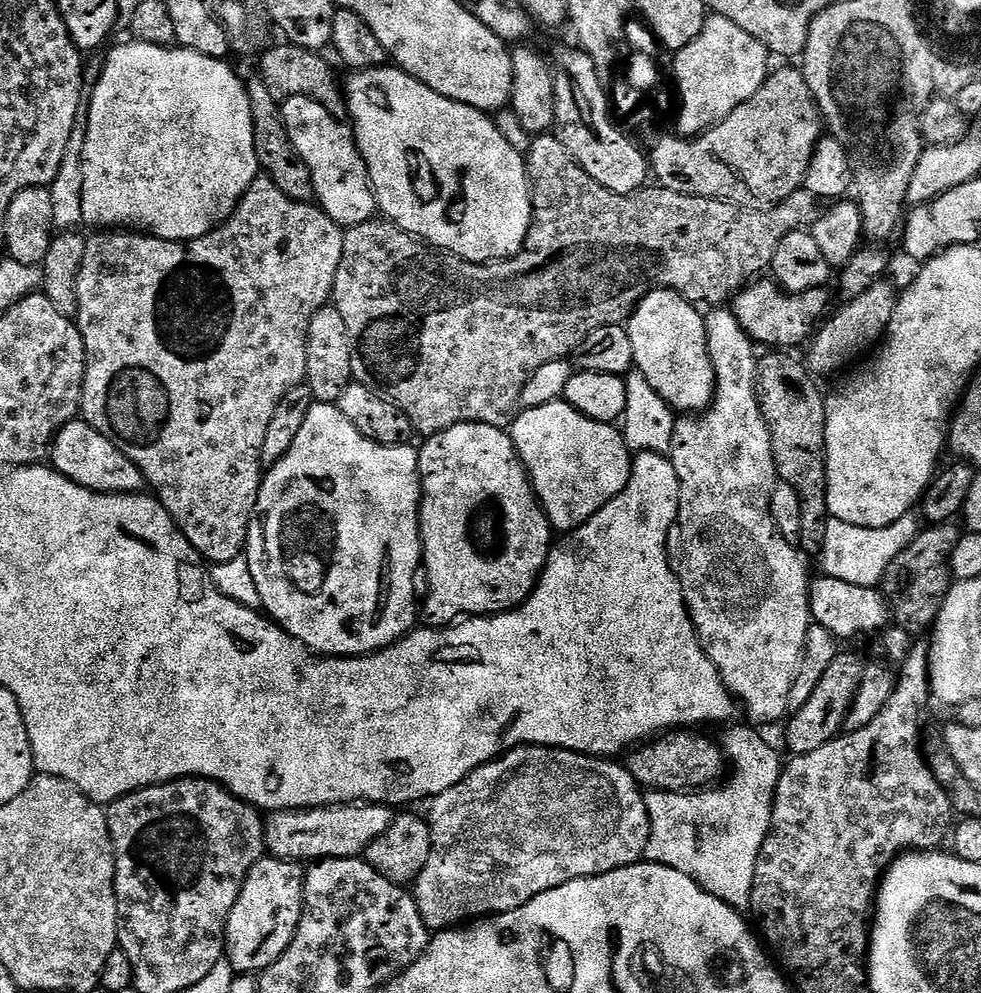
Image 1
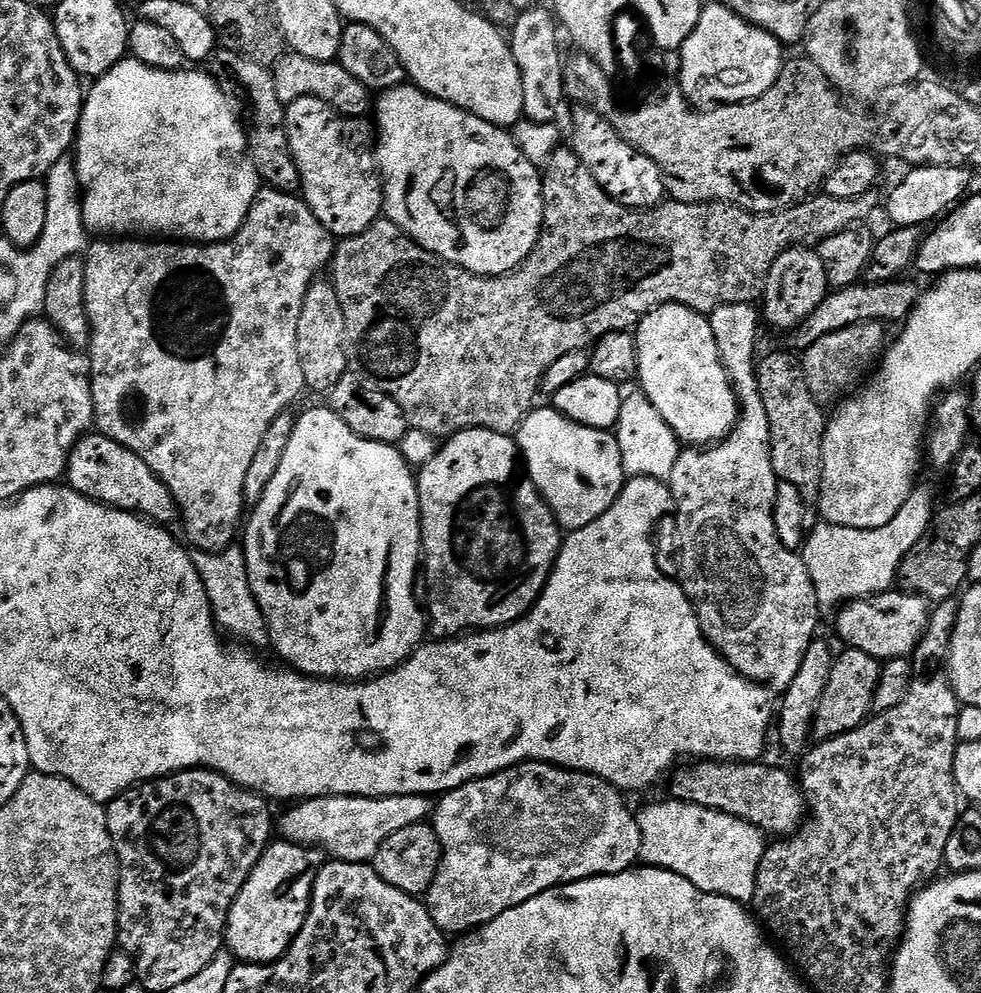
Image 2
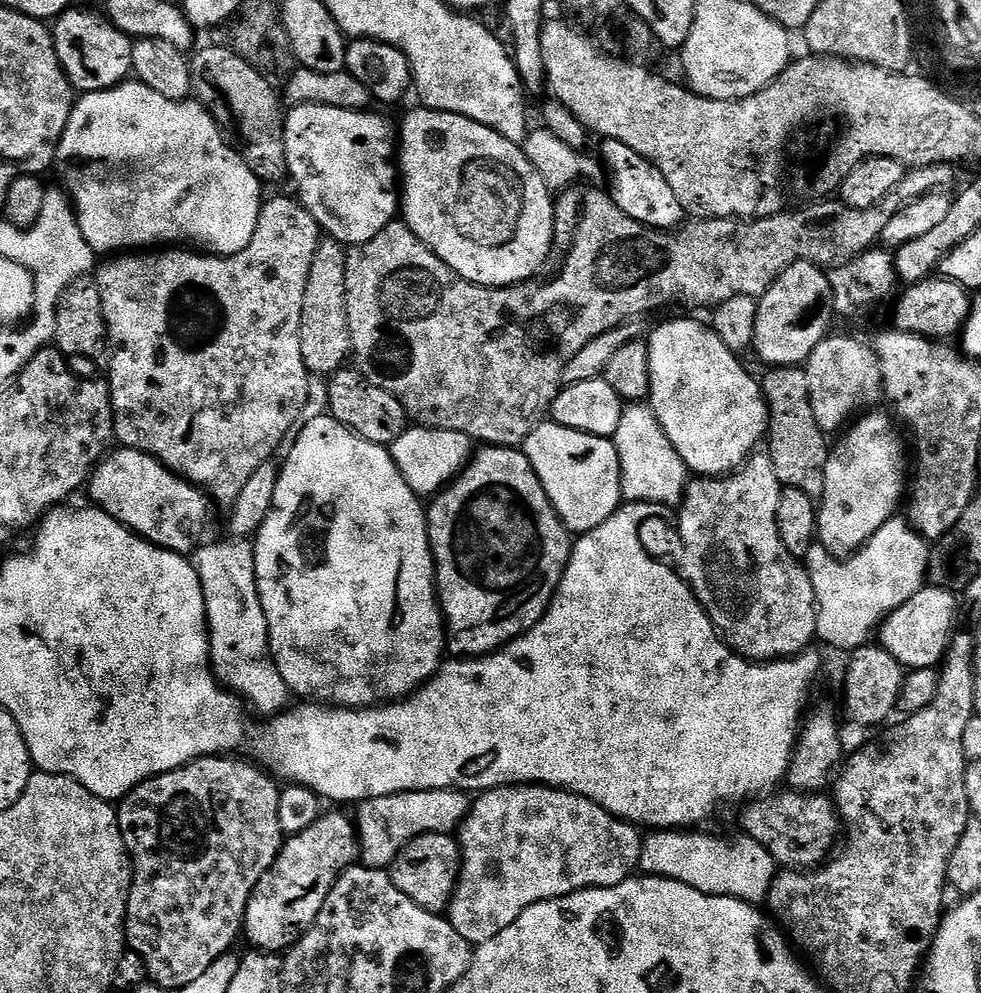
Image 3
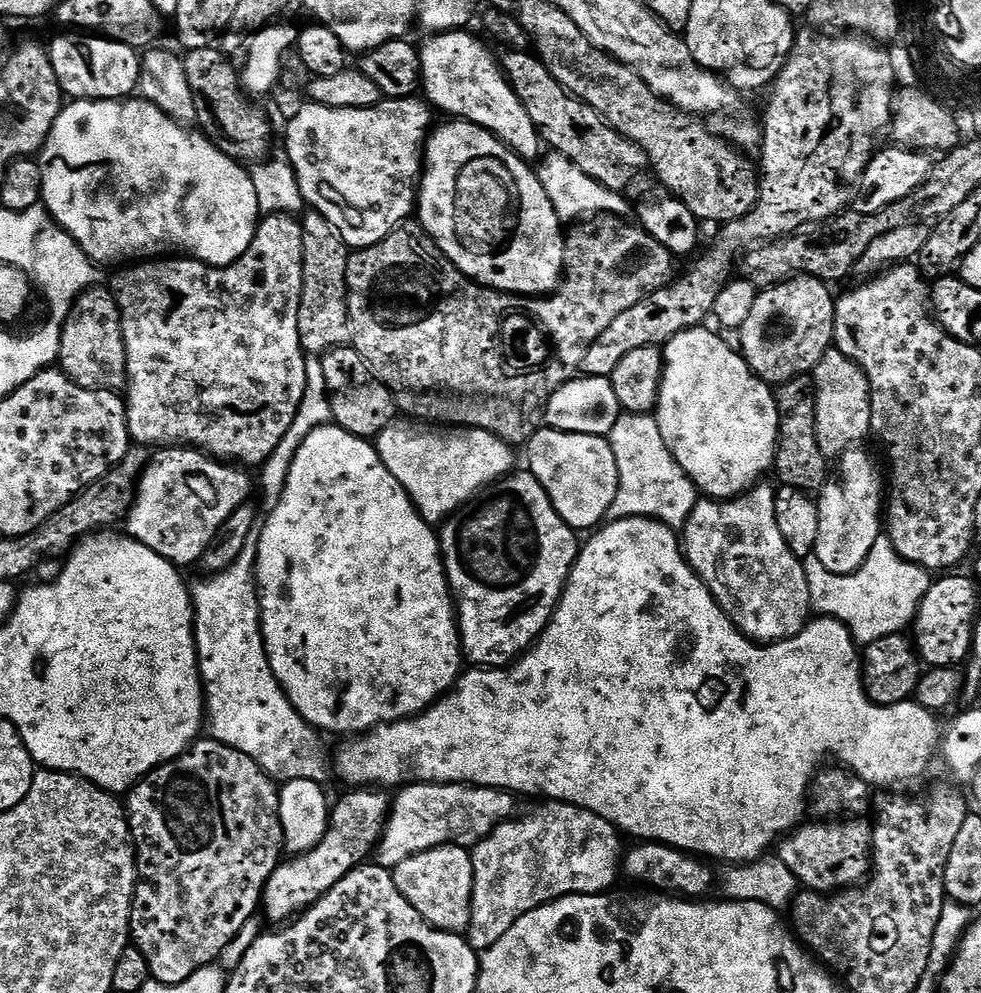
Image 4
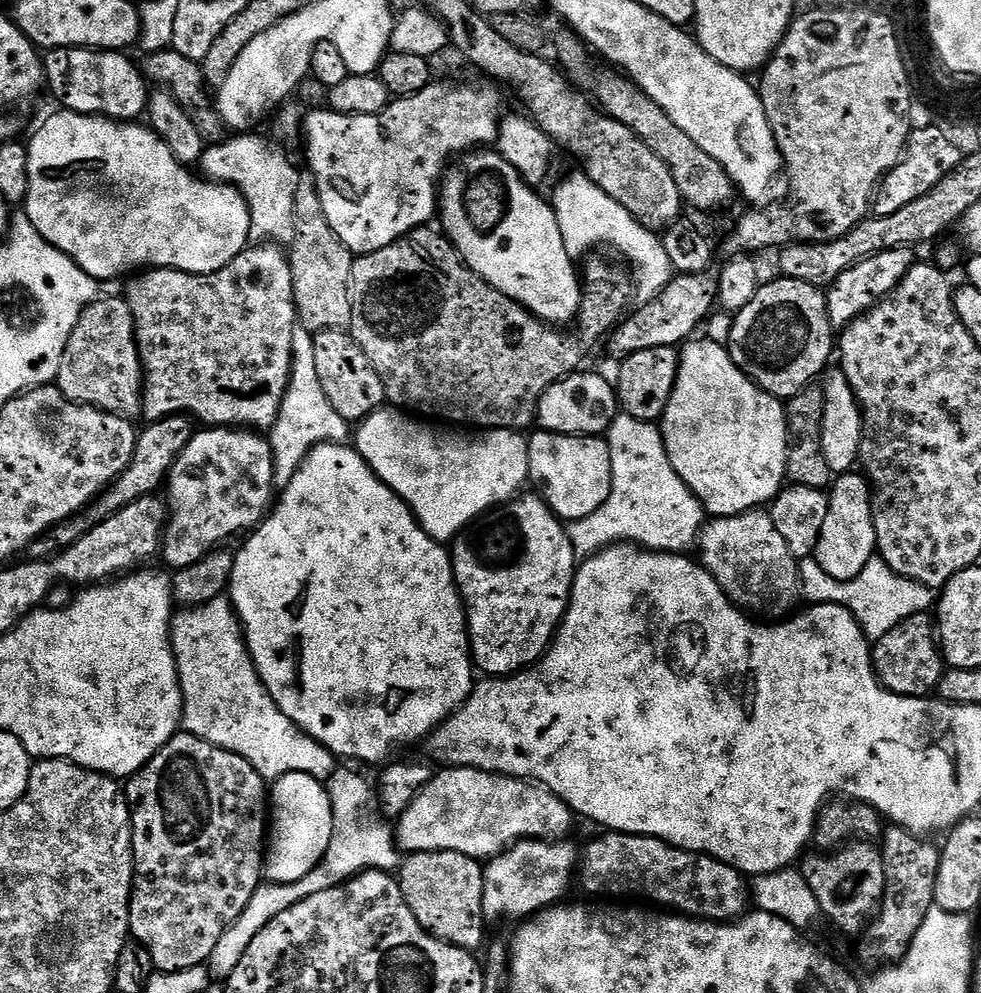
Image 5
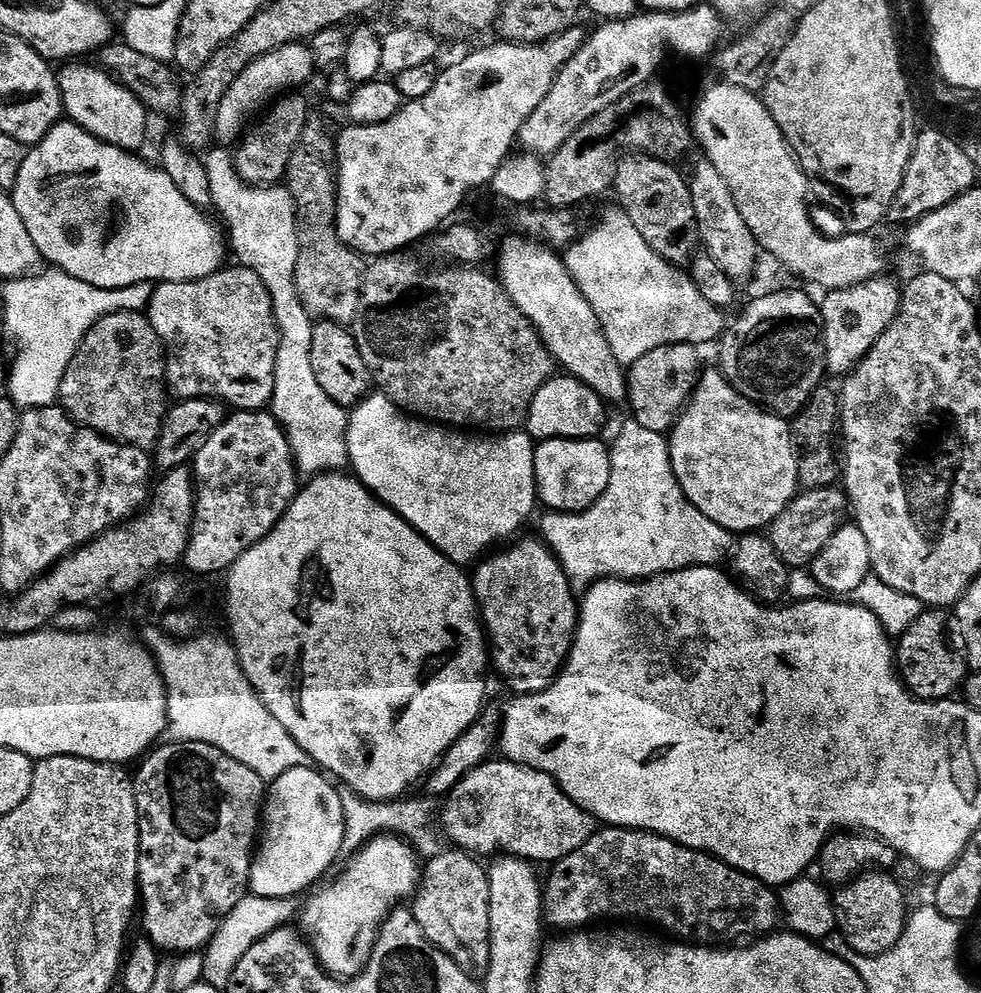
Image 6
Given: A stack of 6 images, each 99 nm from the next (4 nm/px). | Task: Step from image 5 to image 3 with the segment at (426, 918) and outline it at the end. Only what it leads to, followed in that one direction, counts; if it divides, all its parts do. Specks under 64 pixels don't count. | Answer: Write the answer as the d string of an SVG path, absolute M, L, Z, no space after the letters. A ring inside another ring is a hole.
M427 832L406 844L392 859L390 875L394 886L428 912L443 913L452 900L460 876L460 846L449 833Z

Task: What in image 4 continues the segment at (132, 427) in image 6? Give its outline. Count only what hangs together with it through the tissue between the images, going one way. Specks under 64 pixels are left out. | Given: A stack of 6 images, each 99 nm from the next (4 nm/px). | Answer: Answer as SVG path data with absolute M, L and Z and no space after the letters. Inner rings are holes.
M107 287L86 288L73 302L60 335L58 367L83 388L101 388L107 392L116 392L125 387L128 367L120 311L115 296Z

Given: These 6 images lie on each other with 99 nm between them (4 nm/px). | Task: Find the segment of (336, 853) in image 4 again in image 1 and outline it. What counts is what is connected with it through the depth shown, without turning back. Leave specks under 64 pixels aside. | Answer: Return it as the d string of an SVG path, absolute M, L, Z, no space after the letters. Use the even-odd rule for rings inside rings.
M261 858L244 876L238 902L234 902L228 915L228 925L224 927L226 963L232 967L233 973L251 974L269 968L290 946L296 927L300 925L300 915L304 913L304 874L305 869L291 860Z

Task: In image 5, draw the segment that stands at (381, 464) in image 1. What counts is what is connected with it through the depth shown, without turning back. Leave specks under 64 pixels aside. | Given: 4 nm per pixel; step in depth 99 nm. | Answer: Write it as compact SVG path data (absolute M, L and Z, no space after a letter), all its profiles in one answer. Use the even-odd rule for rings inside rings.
M326 443L311 449L305 460L301 462L297 474L295 474L289 484L279 493L274 507L269 511L268 515L265 516L262 531L264 531L264 533L262 533L260 537L256 537L256 534L249 535L247 539L245 539L249 540L235 553L233 574L230 583L230 599L236 610L236 615L240 618L240 627L243 628L244 638L248 642L248 652L252 656L252 661L258 670L260 680L266 686L270 698L274 698L278 710L282 710L282 714L286 714L286 718L290 718L290 722L294 722L306 734L310 734L310 738L314 738L322 746L326 746L326 750L330 750L341 761L356 762L352 760L361 760L364 764L381 763L380 765L383 765L385 762L391 761L393 757L395 757L392 755L394 755L399 748L404 748L407 744L416 744L419 740L420 743L427 741L428 737L440 727L442 721L453 716L454 713L468 701L474 687L474 679L472 680L472 672L474 673L472 643L468 640L466 609L460 595L460 589L456 587L456 571L452 568L452 557L449 549L445 547L441 541L430 538L430 534L426 534L426 530L422 530L422 526L416 521L416 515L406 506L406 502L402 498L398 498L398 494L394 494L394 490L390 490L390 486L386 486L378 479L374 474L374 470L370 470L370 466L363 460L355 447L349 446L347 443Z

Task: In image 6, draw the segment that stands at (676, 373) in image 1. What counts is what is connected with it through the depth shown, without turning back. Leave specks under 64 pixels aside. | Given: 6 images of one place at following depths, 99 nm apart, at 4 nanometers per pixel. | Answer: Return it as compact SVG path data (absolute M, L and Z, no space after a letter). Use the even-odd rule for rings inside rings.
M713 370L713 372L705 371L701 375L699 382L696 383L696 391L693 392L692 399L689 400L687 408L680 413L680 421L672 427L667 441L670 458L674 466L674 474L686 494L686 498L690 502L694 502L694 506L698 506L698 510L702 510L702 514L706 514L706 518L710 518L710 522L718 522L718 526L722 526L727 532L733 534L756 534L761 530L767 529L774 522L774 518L778 518L778 514L782 514L782 510L786 510L788 503L798 494L800 479L798 478L796 445L792 442L792 429L789 421L785 417L776 415L775 412L765 410L756 401L748 400L741 392L734 390L732 383L719 370Z

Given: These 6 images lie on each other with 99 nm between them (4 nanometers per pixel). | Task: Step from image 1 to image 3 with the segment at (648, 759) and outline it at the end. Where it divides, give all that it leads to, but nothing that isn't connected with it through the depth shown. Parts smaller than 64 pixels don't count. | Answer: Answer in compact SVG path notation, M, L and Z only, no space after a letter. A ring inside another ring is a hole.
M780 791L745 803L744 813L740 816L740 824L744 827L741 829L755 838L777 865L790 870L811 870L825 863L833 855L832 847L835 844L837 847L842 836L842 821L835 803L824 794Z

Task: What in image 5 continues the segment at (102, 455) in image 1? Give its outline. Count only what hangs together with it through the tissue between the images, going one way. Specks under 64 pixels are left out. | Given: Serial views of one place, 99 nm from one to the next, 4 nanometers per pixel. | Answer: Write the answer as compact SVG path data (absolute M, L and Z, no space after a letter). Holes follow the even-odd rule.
M211 426L200 431L190 438L186 450L178 454L166 481L169 517L164 525L162 560L172 570L198 563L235 532L248 534L255 524L263 525L277 491L275 462L267 435L256 430Z

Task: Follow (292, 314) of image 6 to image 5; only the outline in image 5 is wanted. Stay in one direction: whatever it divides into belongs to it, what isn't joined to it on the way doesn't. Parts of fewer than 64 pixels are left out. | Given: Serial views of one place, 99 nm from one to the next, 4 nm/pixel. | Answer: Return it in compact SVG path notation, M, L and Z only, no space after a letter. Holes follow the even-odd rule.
M236 134L231 137L233 140L225 138L218 144L208 144L198 168L209 181L230 184L243 194L250 210L253 241L288 246L296 239L294 202L302 176L296 173L291 158L280 149L283 147L279 143L256 135ZM297 330L294 334L290 382L280 407L279 418L268 434L275 462L275 484L280 490L283 490L294 478L301 462L305 460L311 449L320 444L345 443L350 436L349 424L344 418L339 417L334 406L330 406L330 401L322 390L322 382L318 382L312 337L313 333L303 330Z

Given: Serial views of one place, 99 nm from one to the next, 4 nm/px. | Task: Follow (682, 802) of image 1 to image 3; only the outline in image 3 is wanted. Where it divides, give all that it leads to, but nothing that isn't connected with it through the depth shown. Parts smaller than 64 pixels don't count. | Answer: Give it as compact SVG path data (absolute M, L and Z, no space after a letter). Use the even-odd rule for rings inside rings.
M656 830L645 835L639 867L653 876L681 880L711 896L732 896L759 905L767 897L768 885L778 871L772 855L750 835L739 834L733 840L723 840L700 831L704 830Z

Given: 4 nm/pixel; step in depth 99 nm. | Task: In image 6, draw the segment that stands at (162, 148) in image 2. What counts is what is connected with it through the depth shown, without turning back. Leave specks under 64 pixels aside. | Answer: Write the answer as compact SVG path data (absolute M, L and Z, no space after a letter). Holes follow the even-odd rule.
M67 118L61 119L60 123L55 124L50 130L50 134L46 134L46 138L42 138L42 142L28 148L26 162L22 162L22 174L18 174L18 182L16 187L11 189L10 195L22 222L26 222L26 234L30 234L30 238L34 238L34 246L47 263L48 260L52 263L49 265L53 269L70 274L90 286L99 288L125 288L135 284L158 285L166 282L194 282L220 271L225 263L224 252L226 256L226 240L221 229L219 232L204 217L205 213L193 205L186 195L182 194L182 191L178 190L178 186L174 184L170 175L164 172L164 169L160 166L151 168L142 157L143 155L127 152L118 146L104 144Z

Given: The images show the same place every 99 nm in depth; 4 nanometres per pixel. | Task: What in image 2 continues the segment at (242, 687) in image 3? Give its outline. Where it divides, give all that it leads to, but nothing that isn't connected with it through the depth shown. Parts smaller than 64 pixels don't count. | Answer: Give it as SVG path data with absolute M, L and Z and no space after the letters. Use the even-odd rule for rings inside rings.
M243 547L223 548L220 552L196 550L191 553L191 557L208 595L212 607L212 619L215 620L217 629L221 633L229 632L232 638L240 642L260 639L263 641L266 636L264 615L250 590Z

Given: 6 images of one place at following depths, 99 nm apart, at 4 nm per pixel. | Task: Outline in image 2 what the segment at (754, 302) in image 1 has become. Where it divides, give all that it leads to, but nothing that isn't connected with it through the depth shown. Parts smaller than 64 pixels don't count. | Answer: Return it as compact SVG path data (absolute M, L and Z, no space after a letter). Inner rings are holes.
M897 278L886 284L857 282L845 288L829 291L828 297L818 305L814 314L810 314L791 333L793 344L791 347L797 348L796 350L803 350L814 342L818 342L818 338L822 338L826 334L849 328L855 324L864 324L868 320L903 321L921 295L921 289L918 290L914 285L907 284L904 278Z

